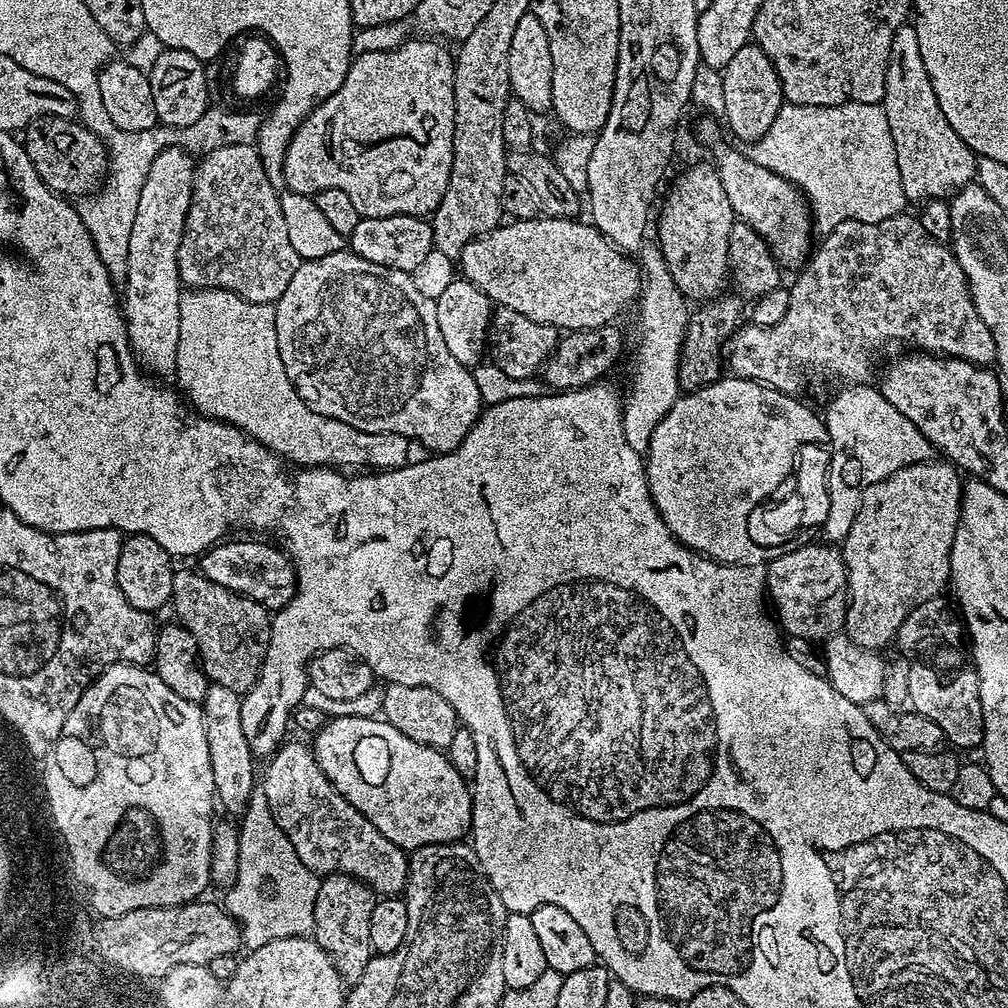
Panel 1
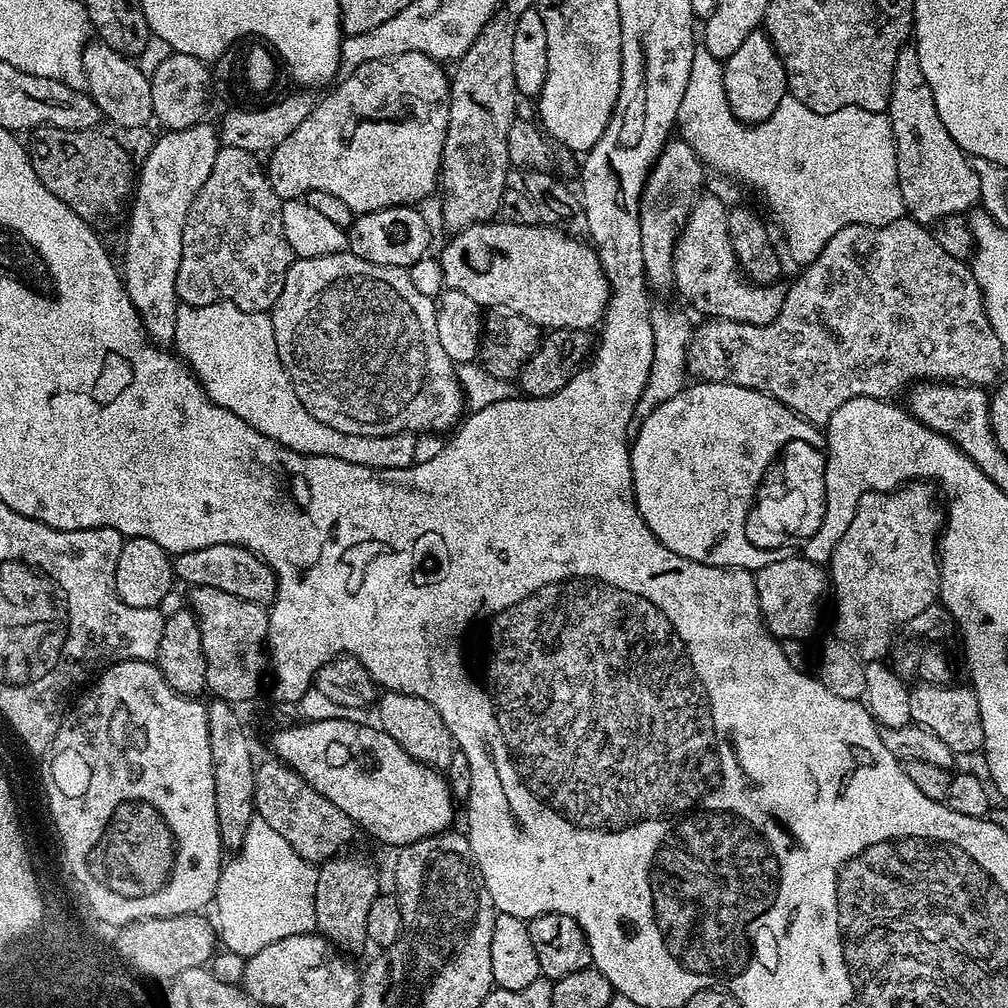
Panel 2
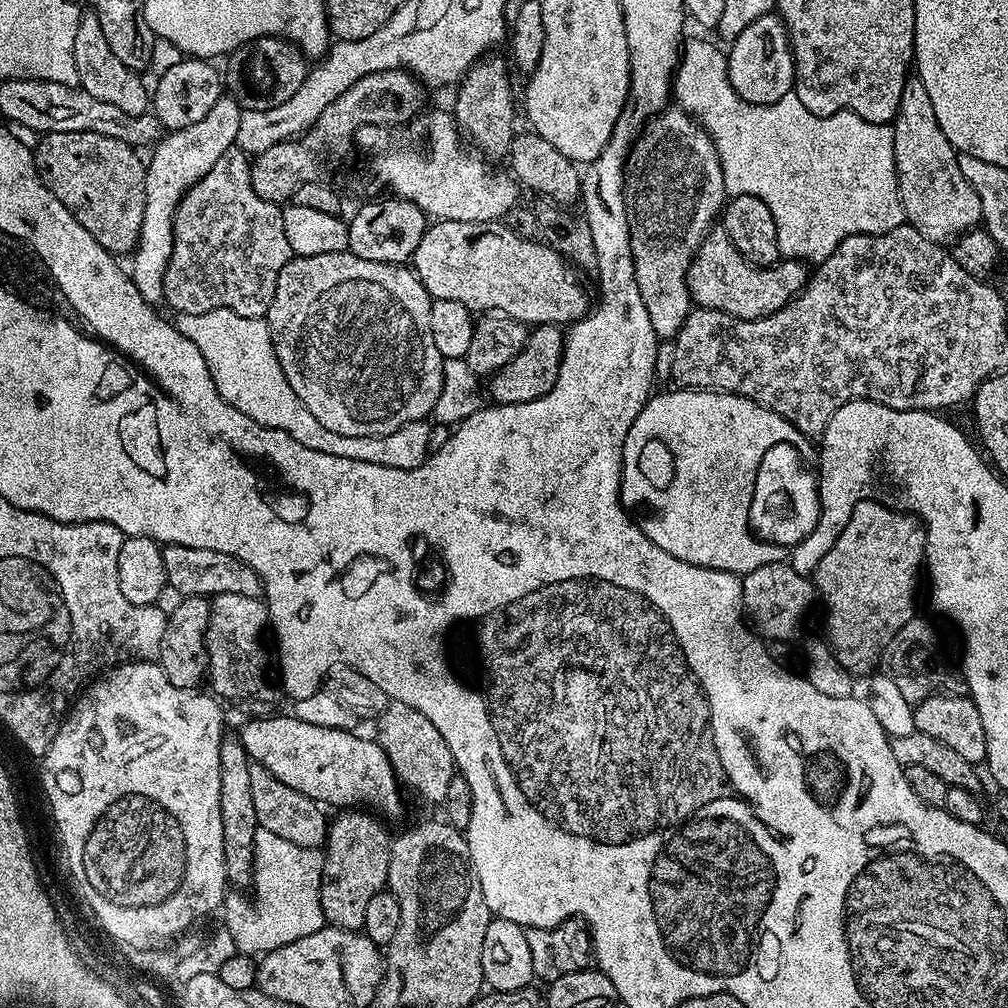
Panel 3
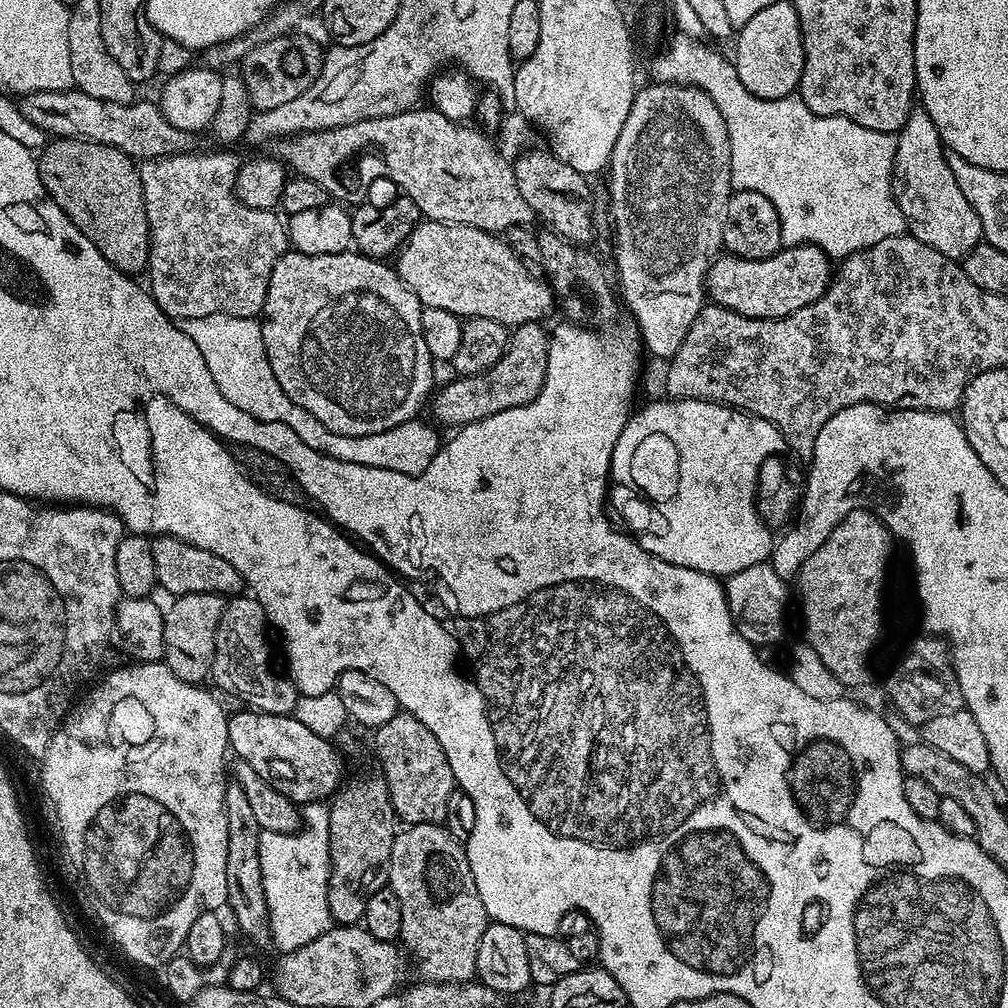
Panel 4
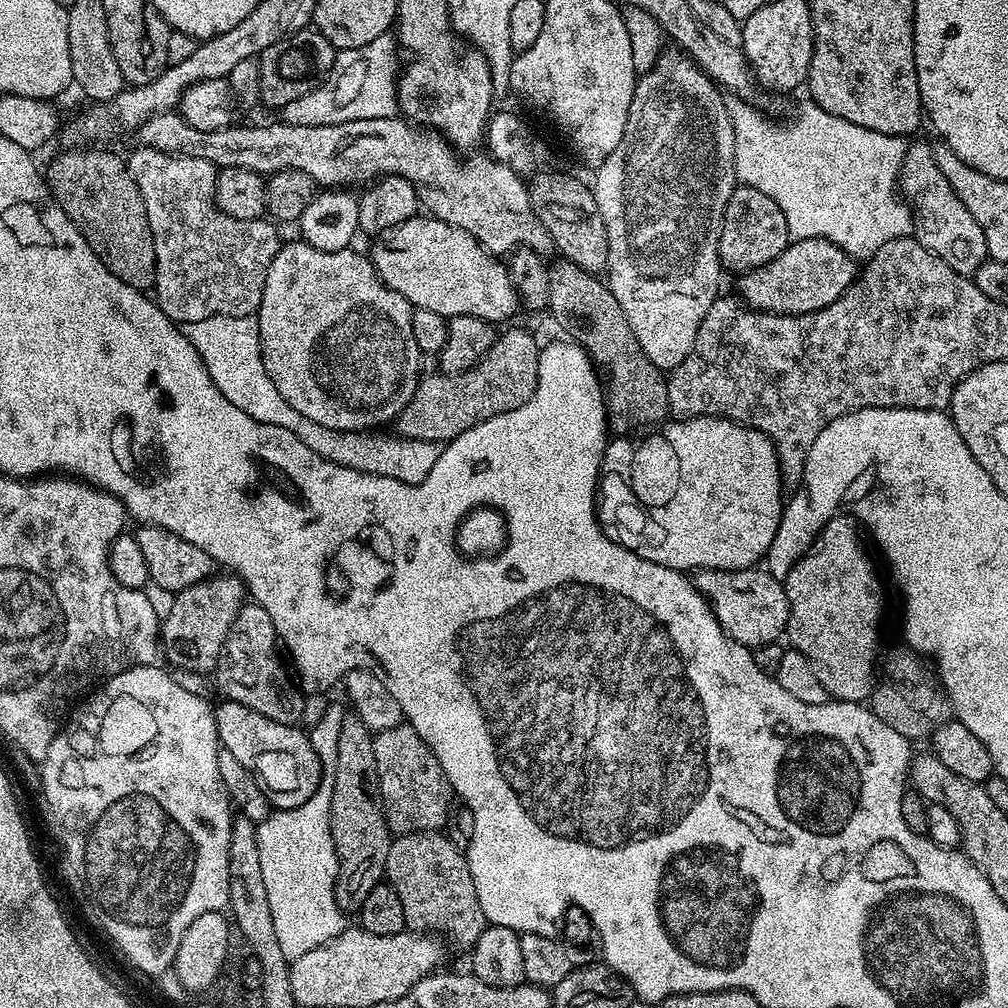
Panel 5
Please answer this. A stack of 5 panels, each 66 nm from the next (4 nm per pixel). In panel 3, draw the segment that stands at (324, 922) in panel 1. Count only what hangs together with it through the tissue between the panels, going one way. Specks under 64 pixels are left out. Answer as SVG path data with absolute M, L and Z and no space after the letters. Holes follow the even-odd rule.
M344 810L340 817L331 821L326 837L326 847L322 855L322 882L320 897L322 898L322 914L331 927L345 928L347 932L363 929L366 922L366 906L376 892L385 891L388 883L388 867L392 852L393 837L384 829L385 821L379 815L368 810Z

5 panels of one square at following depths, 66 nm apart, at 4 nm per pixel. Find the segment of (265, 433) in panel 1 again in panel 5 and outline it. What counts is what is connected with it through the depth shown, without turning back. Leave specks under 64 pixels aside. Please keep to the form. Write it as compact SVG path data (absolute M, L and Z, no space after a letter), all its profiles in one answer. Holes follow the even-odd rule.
M255 315L211 316L202 322L183 325L182 331L194 346L194 350L198 350L214 386L222 390L226 402L238 406L242 414L250 414L250 418L258 422L290 430L302 442L306 442L306 446L310 446L314 454L343 468L378 474L382 478L398 478L398 482L407 484L422 482L426 474L434 470L434 462L438 462L441 450L437 441L415 440L399 434L374 436L378 434L368 430L339 432L298 414L298 410L294 410L294 406L290 406L290 402L286 402L286 398L278 394L278 386L274 386L274 382L270 382L270 374L266 374Z

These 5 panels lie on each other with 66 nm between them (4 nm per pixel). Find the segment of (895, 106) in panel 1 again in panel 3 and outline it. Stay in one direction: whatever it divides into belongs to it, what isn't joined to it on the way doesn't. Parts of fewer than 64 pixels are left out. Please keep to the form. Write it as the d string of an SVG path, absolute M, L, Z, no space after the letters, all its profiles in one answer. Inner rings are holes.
M910 78L906 86L902 86L902 98L891 126L894 134L896 177L905 221L911 224L914 230L918 230L922 238L930 238L930 242L935 244L951 245L965 232L971 232L981 223L982 202L979 201L974 186L962 176L958 166L958 153L946 138L946 134L942 134L942 126L938 126L938 117L935 116L934 105L930 102L930 94L926 94L926 86L922 86L920 79Z

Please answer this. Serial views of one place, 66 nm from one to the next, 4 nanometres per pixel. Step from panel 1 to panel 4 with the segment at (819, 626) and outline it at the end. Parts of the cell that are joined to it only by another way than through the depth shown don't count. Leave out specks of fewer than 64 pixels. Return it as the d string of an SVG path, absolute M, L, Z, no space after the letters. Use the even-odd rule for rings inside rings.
M765 562L758 566L746 566L746 570L738 570L732 576L727 577L724 584L724 593L728 596L728 609L732 611L732 617L736 619L736 628L751 644L763 646L763 644L776 644L784 636L784 619L788 616L788 588L789 585L778 578L775 567Z

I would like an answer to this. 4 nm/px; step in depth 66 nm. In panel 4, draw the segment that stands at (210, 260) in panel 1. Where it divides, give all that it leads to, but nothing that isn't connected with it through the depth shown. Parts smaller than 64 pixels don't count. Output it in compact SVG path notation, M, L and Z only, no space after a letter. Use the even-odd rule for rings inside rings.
M220 150L224 152L212 152L209 156L196 156L197 154L181 154L179 156L170 156L161 158L157 161L146 160L139 165L141 176L142 190L145 196L145 208L148 215L149 230L151 232L151 252L146 267L146 275L152 279L150 291L156 305L169 318L179 322L182 320L193 320L194 318L206 318L214 314L226 314L227 316L250 316L259 317L264 310L266 302L266 294L270 286L270 274L274 270L274 266L284 253L289 251L290 241L288 238L288 230L283 219L279 220L275 215L275 211L267 208L251 208L241 202L236 197L236 172L240 169L242 163L241 157L236 157L230 150Z

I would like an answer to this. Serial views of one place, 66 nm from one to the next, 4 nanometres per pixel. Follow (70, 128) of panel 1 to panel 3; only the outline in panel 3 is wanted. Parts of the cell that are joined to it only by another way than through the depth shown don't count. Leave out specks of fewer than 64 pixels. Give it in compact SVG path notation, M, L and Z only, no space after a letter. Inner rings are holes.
M96 131L45 133L33 149L39 180L58 202L90 230L94 240L115 256L131 253L141 232L145 210L147 165L131 144Z

